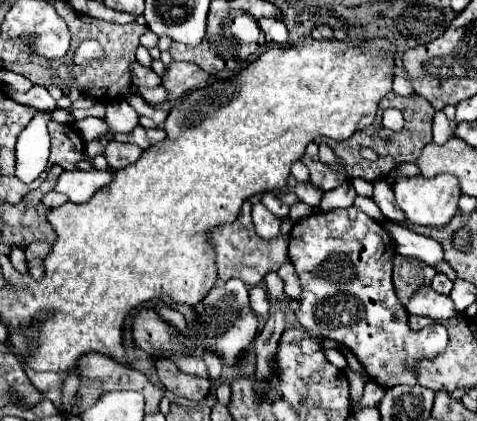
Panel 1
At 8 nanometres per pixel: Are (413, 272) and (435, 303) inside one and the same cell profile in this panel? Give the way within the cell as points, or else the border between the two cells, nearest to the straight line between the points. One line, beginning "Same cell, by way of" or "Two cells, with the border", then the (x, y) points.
Two cells, with the border (405, 306), (408, 304), (410, 297), (412, 297), (412, 295), (419, 288), (423, 288), (423, 286), (431, 286)

